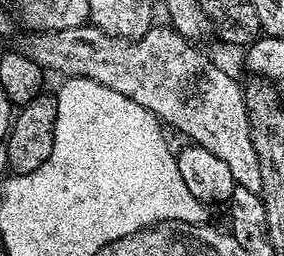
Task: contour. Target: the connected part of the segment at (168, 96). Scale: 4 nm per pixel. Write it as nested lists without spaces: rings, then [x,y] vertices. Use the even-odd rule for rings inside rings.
[[[91,25],[57,31],[37,31],[29,34],[29,39],[18,43],[18,49],[44,68],[45,72],[57,71],[60,77],[79,77],[98,81],[114,89],[114,93],[122,93],[122,97],[138,101],[138,105],[155,113],[161,124],[169,128],[177,127],[188,141],[202,149],[208,149],[219,160],[225,162],[233,173],[235,186],[259,192],[262,173],[258,165],[258,153],[252,140],[252,126],[248,120],[243,86],[239,82],[235,83],[226,72],[219,71],[216,67],[210,68],[208,76],[204,76],[204,59],[192,48],[195,46],[189,40],[183,39],[171,25],[163,26],[153,25],[140,39],[120,39]]]

